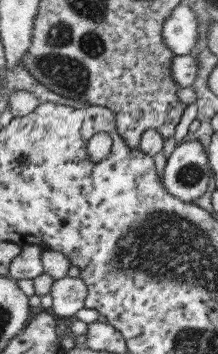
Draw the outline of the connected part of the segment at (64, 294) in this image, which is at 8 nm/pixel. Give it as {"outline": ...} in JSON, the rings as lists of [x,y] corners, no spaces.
{"outline":[[[68,276],[55,280],[50,292],[55,315],[61,318],[75,316],[79,309],[85,307],[87,292],[87,285],[80,278]]]}

